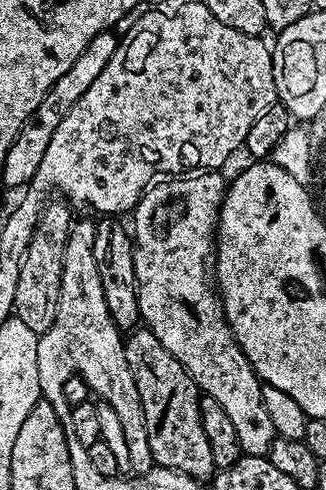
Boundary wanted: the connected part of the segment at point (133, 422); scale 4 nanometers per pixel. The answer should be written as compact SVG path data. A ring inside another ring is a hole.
M73 220L72 230L66 239L66 255L62 259L62 291L50 331L38 336L38 383L40 395L51 405L62 401L63 384L74 376L81 377L88 385L89 394L109 405L122 423L126 448L130 455L128 469L133 474L144 474L154 462L150 455L150 437L146 435L146 415L138 399L130 363L126 363L125 338L122 330L112 321L102 295L102 278L94 264L94 231L96 221Z

